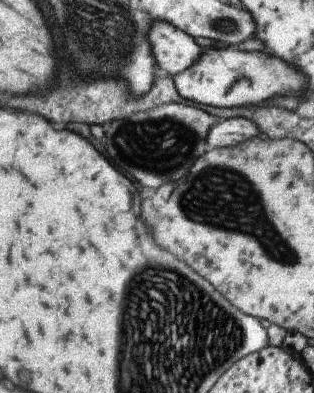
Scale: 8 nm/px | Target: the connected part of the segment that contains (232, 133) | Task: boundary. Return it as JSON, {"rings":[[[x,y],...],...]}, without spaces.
{"rings":[[[230,118],[217,121],[212,128],[208,128],[206,142],[212,148],[224,148],[242,144],[258,134],[258,128],[246,118]]]}

